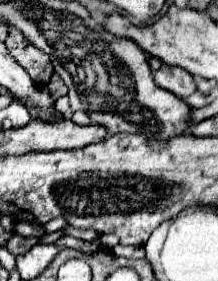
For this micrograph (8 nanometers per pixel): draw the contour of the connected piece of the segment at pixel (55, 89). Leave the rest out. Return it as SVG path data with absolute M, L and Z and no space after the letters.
M52 73L52 77L50 77L50 81L48 81L48 91L50 91L50 97L52 97L52 101L56 101L58 97L62 97L62 95L66 95L68 93L68 89L66 89L66 85L64 85L64 81L60 79L60 75L56 75L56 73Z

